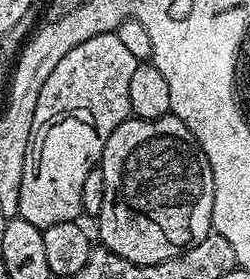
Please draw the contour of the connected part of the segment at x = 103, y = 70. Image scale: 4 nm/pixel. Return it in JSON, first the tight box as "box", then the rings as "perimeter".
{"box":[18,32,137,230],"perimeter":[[[115,32],[98,34],[82,46],[74,46],[58,66],[46,78],[46,86],[38,94],[38,106],[34,110],[32,133],[28,143],[28,153],[20,174],[20,197],[18,198],[19,219],[38,226],[41,230],[58,226],[58,222],[79,221],[84,207],[82,206],[82,182],[86,174],[100,163],[100,155],[106,146],[106,138],[123,120],[129,119],[130,78],[134,75],[137,61],[134,54],[116,36]]]}

